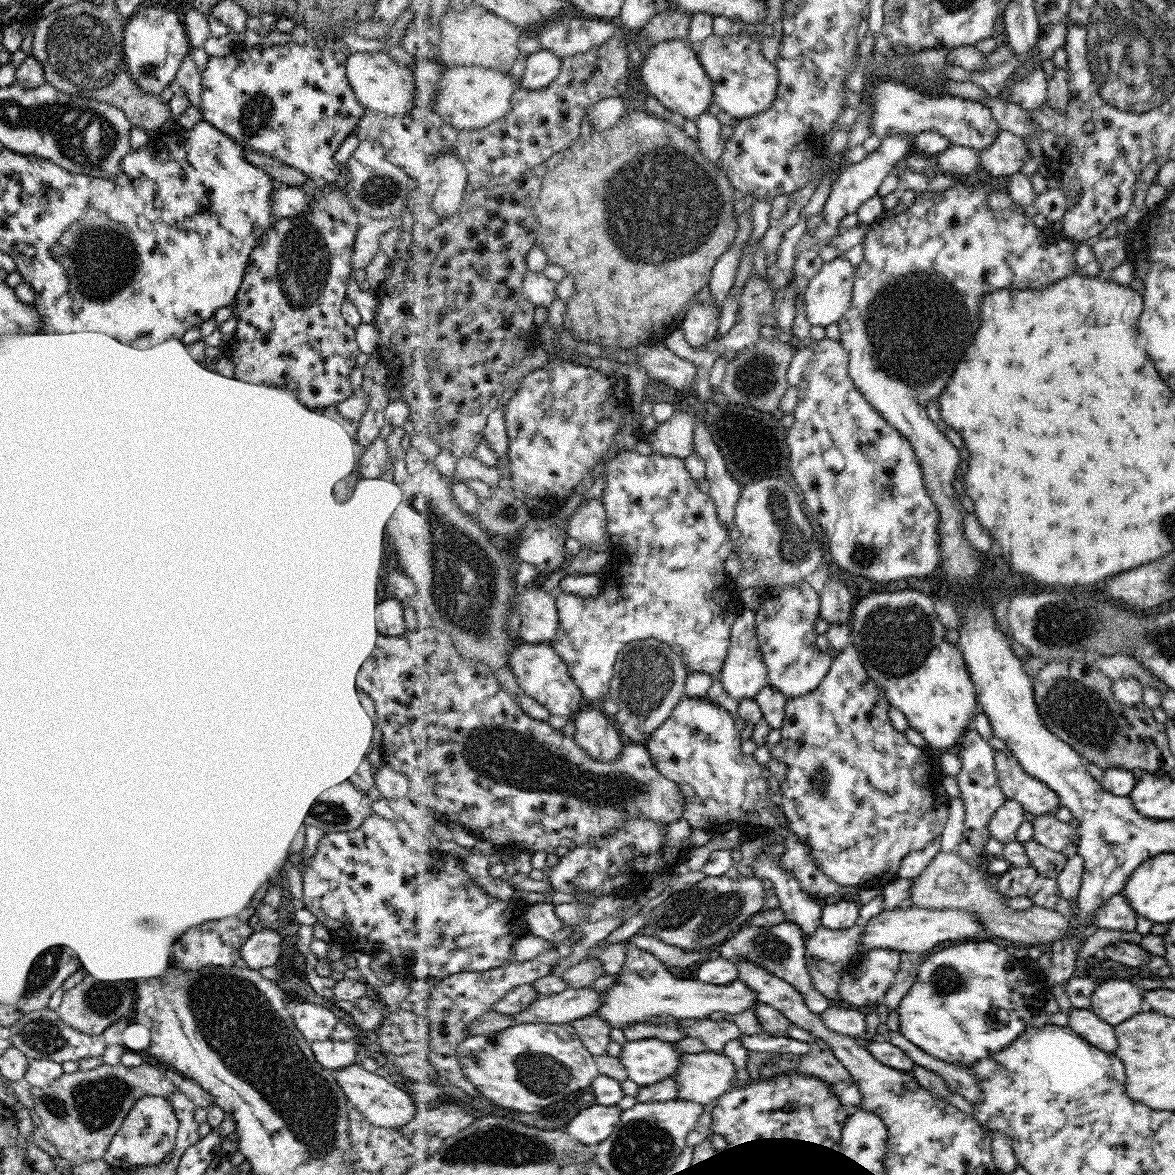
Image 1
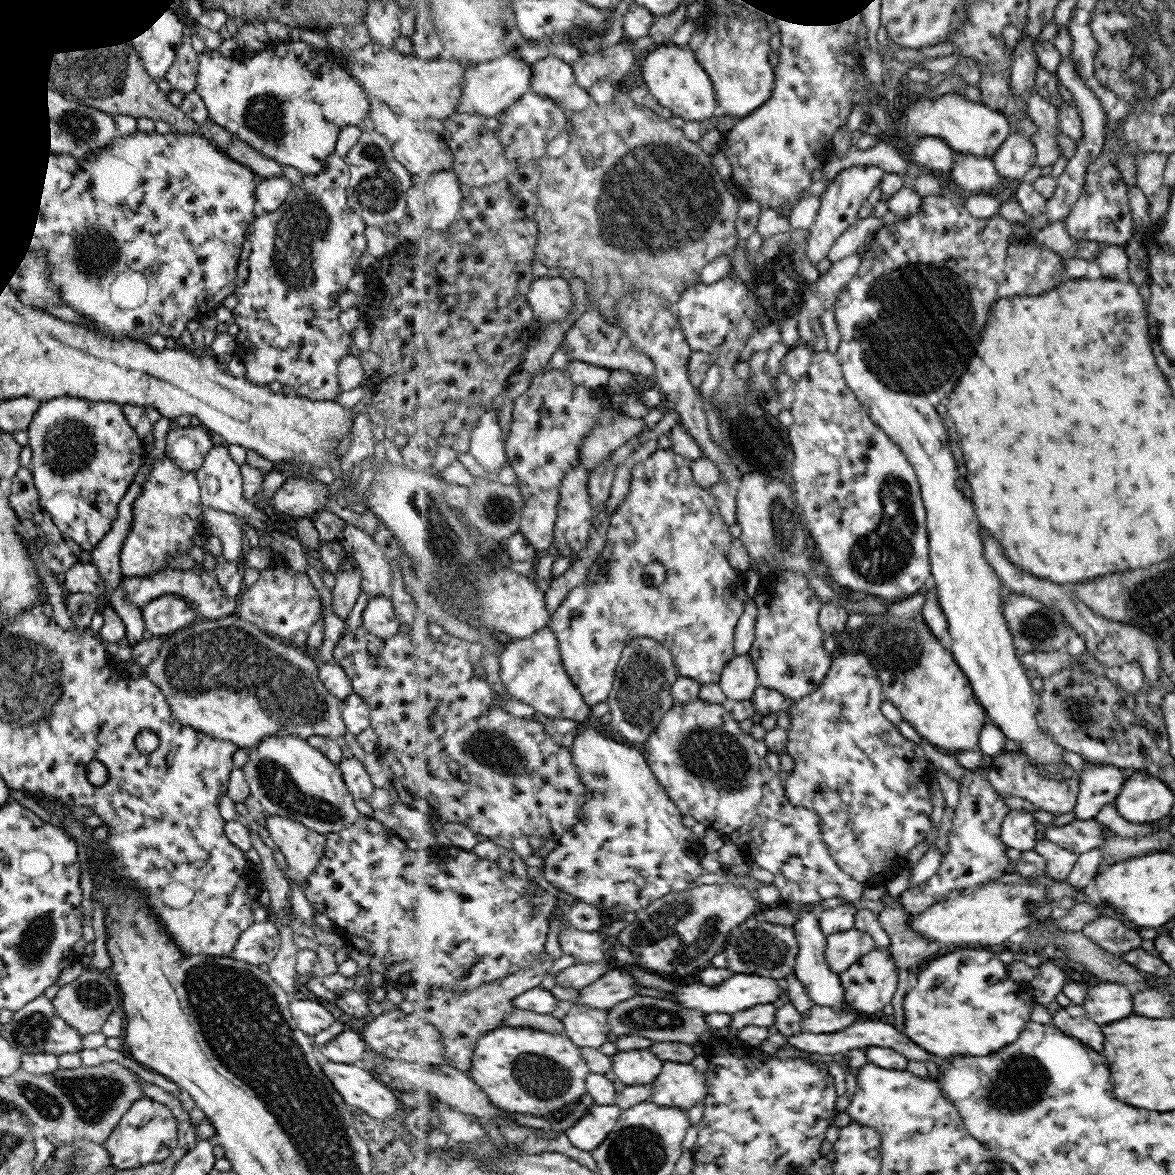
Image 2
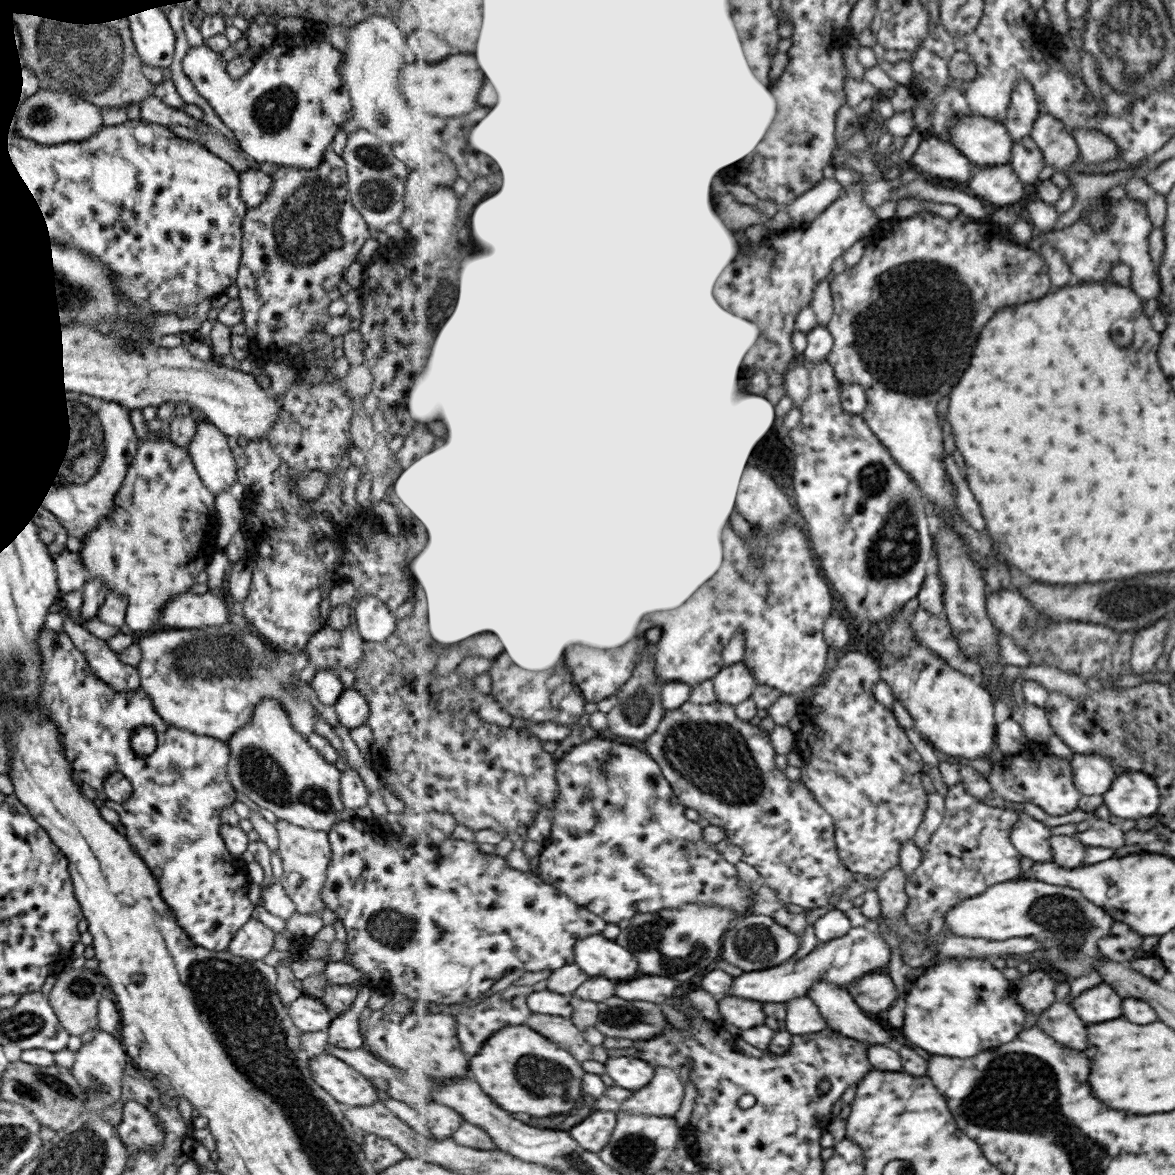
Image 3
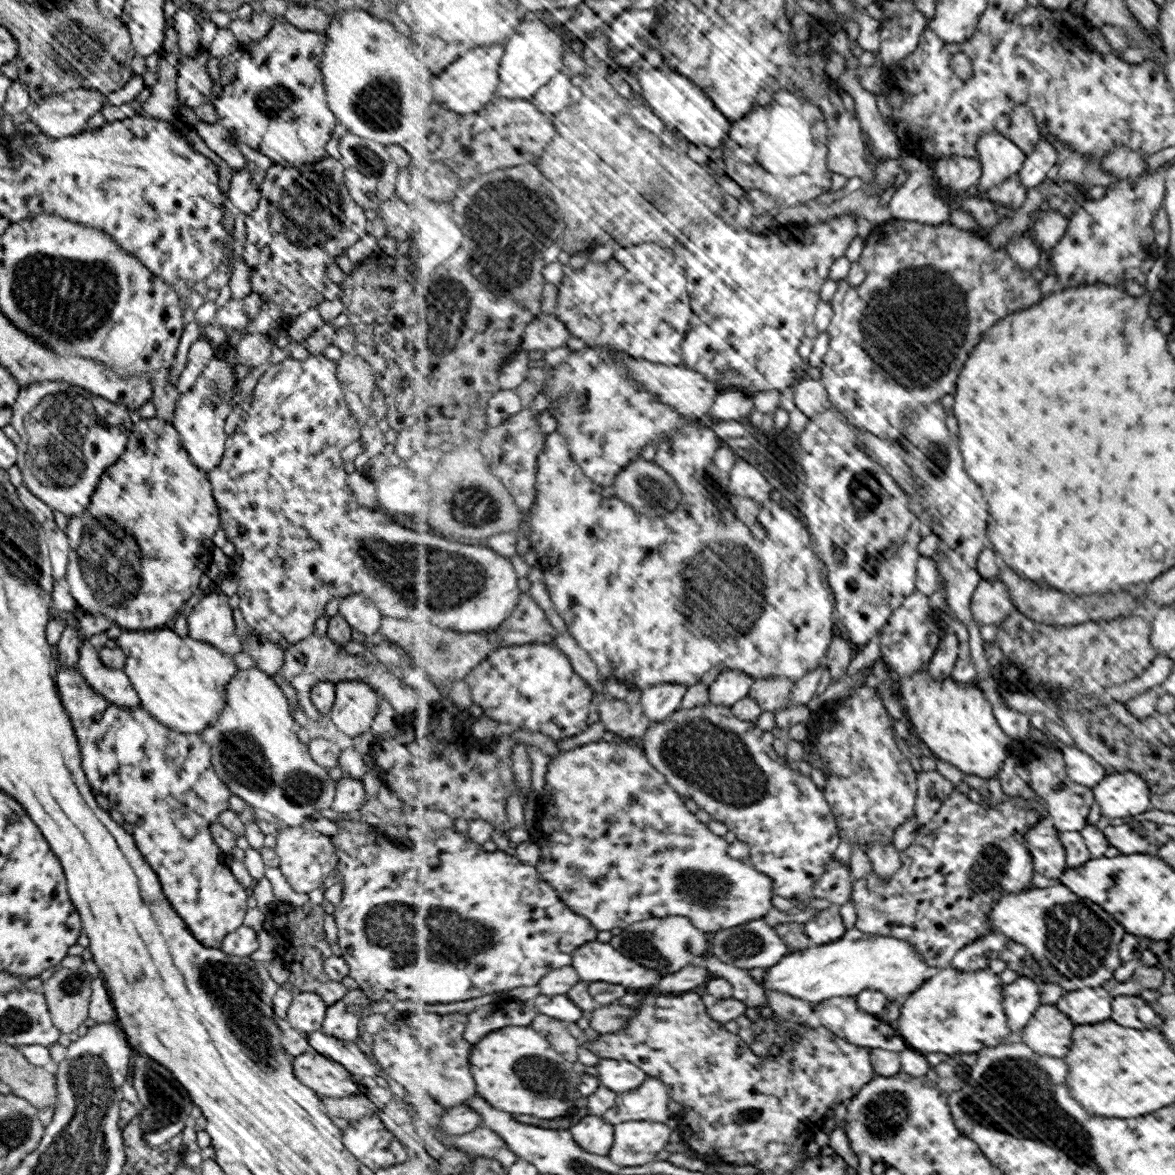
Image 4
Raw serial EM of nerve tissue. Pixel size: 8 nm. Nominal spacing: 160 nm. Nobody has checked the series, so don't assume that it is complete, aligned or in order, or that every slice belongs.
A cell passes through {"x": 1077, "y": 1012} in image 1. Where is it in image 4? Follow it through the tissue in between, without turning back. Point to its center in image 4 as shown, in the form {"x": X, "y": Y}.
{"x": 1050, "y": 1032}

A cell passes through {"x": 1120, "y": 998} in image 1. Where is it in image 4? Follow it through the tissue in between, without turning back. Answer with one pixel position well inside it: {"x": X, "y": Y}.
{"x": 1089, "y": 1006}

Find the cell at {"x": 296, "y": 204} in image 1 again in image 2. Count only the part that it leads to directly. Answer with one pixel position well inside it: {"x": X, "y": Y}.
{"x": 269, "y": 193}

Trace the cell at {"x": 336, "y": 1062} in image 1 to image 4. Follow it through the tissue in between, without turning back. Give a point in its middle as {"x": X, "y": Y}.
{"x": 340, "y": 1021}

